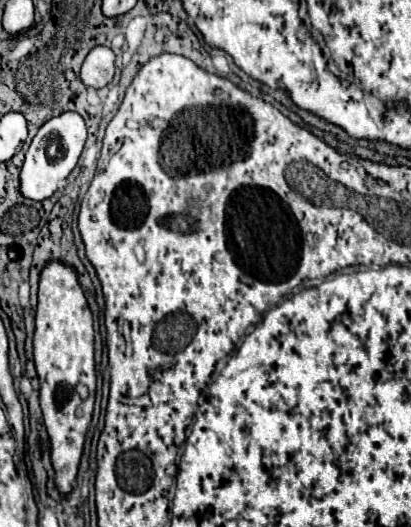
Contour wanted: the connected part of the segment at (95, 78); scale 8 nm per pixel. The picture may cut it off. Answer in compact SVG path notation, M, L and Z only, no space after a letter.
M107 46L93 48L81 68L81 80L85 86L91 88L103 88L113 80L115 74L115 54Z

